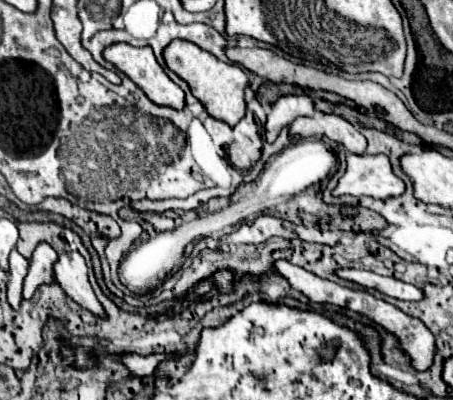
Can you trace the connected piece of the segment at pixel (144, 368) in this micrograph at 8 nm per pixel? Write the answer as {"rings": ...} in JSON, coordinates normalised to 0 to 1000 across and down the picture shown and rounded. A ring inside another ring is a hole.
{"rings":[[[269,888],[265,903],[296,933],[296,938],[336,938],[344,913],[362,898],[366,888],[327,888],[327,893],[313,893],[313,888]]]}

